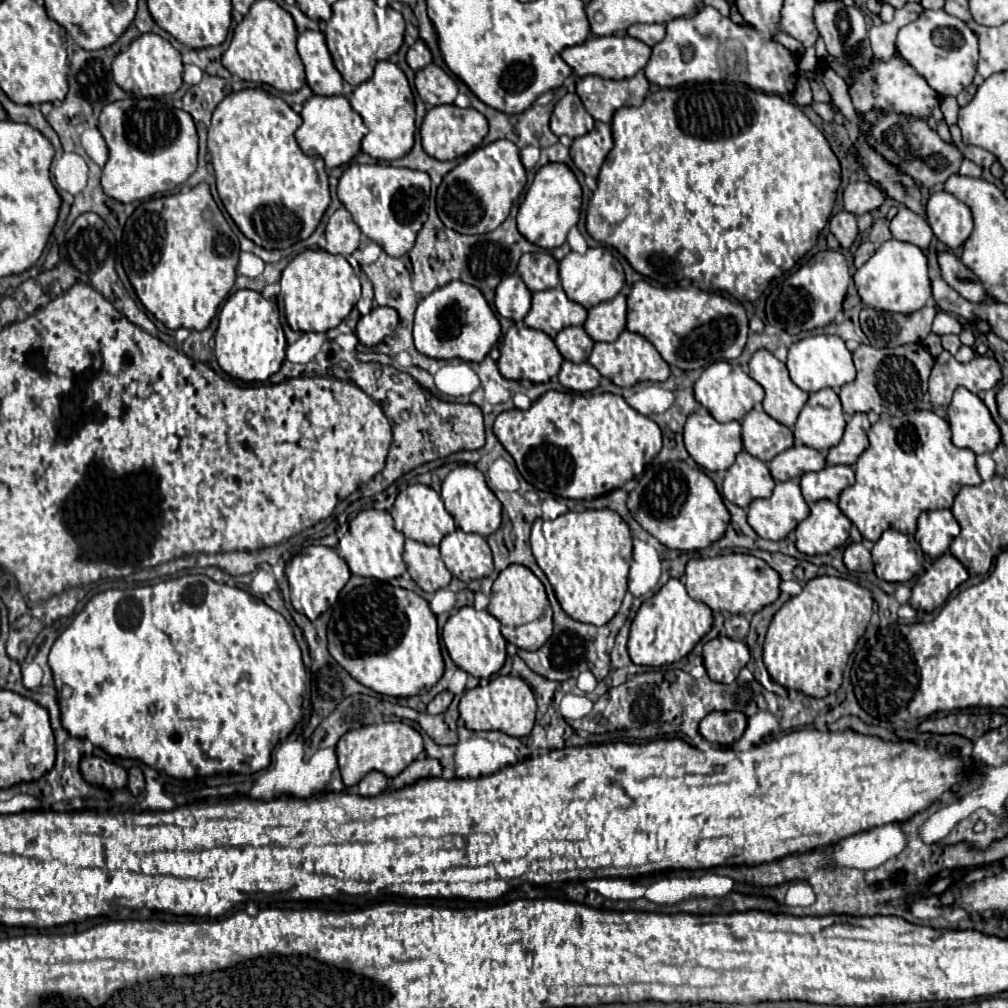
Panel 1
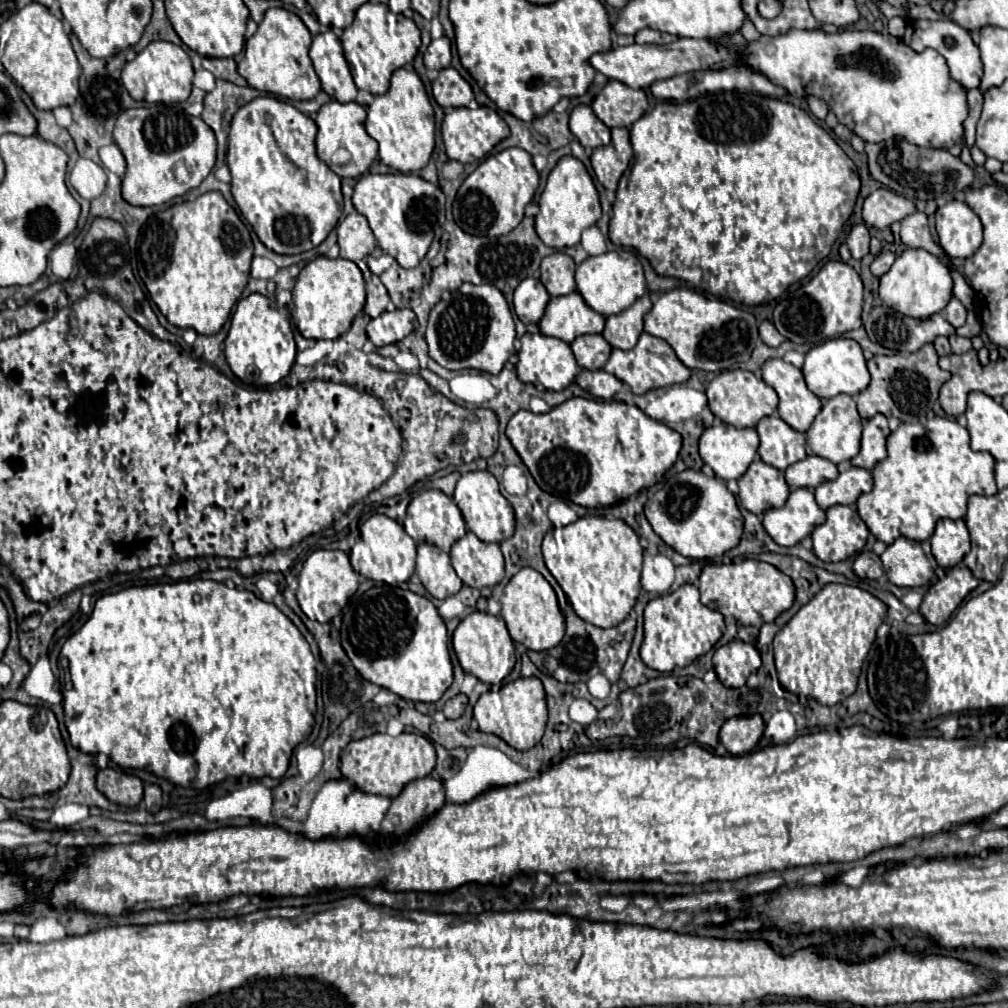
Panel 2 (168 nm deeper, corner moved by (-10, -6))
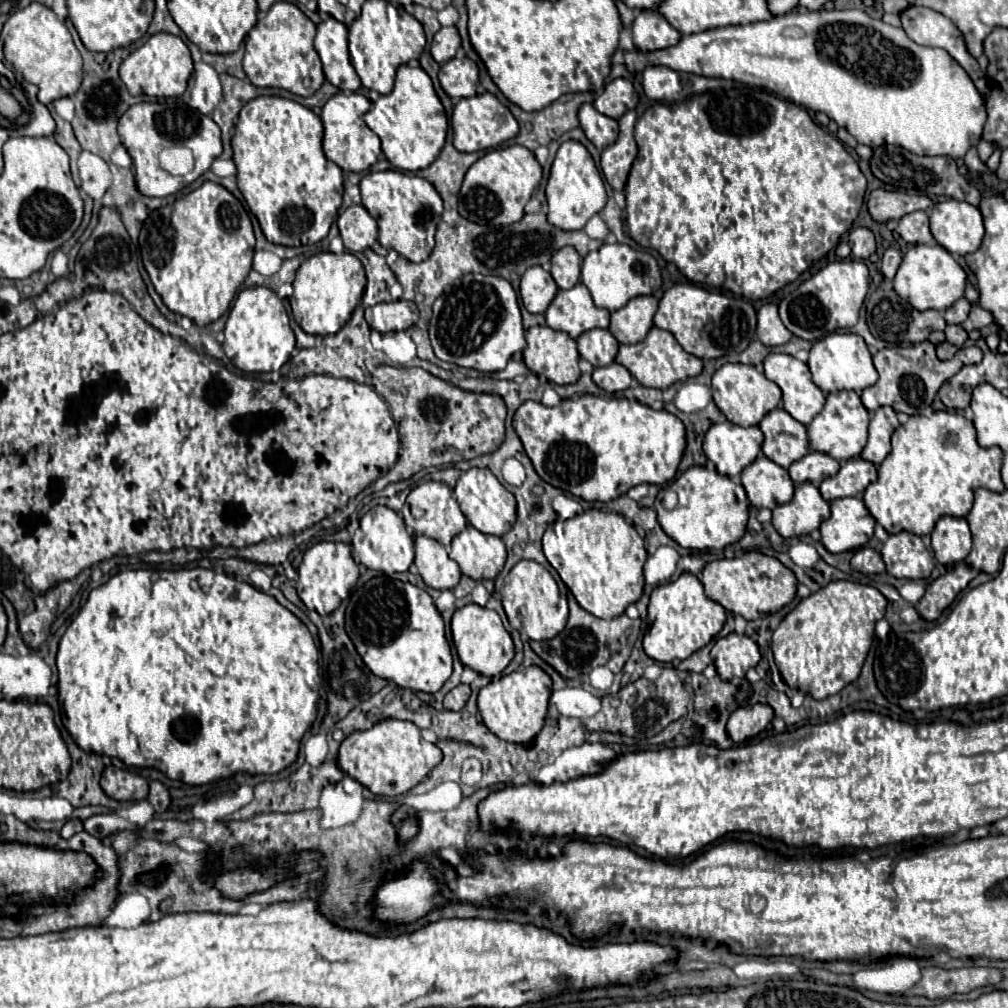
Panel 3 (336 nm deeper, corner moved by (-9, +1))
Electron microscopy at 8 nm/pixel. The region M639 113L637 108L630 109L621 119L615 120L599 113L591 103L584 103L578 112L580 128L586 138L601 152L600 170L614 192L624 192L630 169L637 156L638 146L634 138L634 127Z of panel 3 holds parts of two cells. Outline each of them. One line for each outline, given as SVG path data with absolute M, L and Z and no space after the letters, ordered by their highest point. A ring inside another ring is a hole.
M584 103L578 112L580 128L586 138L602 152L615 143L618 133L618 120L602 115L591 103Z
M637 108L630 109L618 119L619 133L615 143L600 153L602 176L607 179L614 192L624 192L630 169L637 156L638 146L634 138L634 127L639 113Z

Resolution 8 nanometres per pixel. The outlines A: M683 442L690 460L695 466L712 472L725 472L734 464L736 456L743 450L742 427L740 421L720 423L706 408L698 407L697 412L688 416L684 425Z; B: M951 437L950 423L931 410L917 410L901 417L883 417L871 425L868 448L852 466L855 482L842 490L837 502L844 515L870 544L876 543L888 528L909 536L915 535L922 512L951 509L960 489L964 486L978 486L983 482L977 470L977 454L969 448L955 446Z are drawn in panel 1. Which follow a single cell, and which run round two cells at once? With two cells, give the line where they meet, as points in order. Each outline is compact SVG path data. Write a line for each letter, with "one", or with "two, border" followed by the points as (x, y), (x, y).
A: one
B: one

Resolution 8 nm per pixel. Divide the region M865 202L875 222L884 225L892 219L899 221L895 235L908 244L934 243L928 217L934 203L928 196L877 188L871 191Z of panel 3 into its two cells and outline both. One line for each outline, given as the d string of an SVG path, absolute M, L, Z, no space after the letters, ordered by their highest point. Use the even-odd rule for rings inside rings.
M884 188L871 191L865 202L871 218L881 225L892 219L899 221L904 215L917 210L929 211L934 206L933 201L924 194L898 190L887 191Z
M917 210L899 220L895 235L911 245L934 243L930 231L929 211Z

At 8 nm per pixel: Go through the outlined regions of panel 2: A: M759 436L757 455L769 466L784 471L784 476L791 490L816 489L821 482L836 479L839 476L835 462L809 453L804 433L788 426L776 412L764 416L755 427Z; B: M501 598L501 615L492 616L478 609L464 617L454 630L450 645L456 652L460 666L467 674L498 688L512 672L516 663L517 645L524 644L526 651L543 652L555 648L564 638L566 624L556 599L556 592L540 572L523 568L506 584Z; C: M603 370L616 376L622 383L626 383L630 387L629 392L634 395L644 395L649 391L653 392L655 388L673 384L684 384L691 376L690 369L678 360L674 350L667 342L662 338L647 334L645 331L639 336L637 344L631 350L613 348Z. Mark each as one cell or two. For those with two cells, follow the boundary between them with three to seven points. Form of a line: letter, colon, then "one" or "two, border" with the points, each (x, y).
A: two, border (809, 453), (802, 459), (792, 463), (785, 471)
B: two, border (500, 615), (507, 632), (516, 645)
C: one

